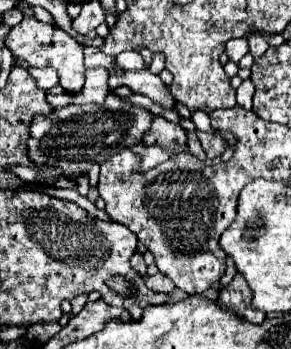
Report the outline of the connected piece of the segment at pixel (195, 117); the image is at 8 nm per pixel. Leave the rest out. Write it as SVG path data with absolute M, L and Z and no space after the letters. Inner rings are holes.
M202 111L192 112L191 120L195 124L196 128L203 131L212 133L215 136L219 136L219 132L215 131L211 126L209 115Z

